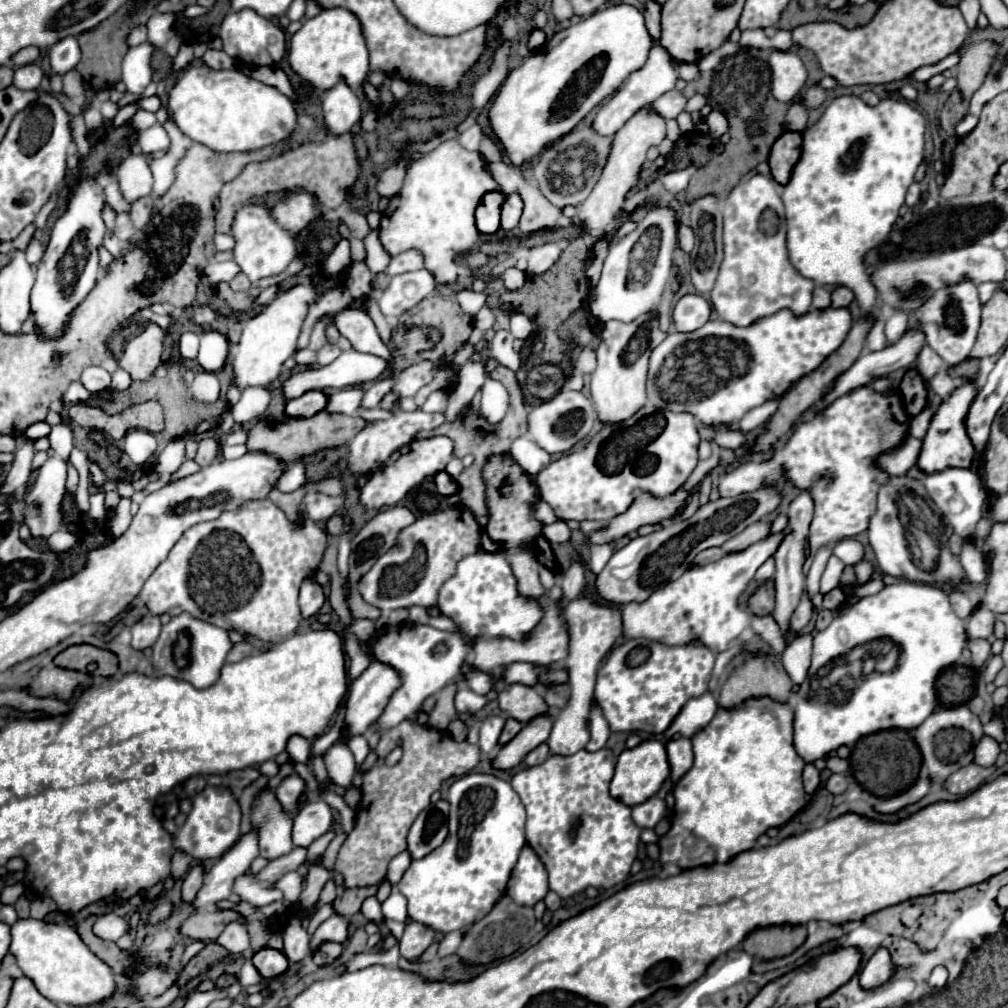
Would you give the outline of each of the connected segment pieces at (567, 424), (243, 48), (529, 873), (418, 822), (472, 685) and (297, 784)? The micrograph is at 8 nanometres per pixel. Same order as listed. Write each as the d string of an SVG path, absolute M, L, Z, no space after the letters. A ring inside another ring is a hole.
M563 391L563 393L557 393L551 401L543 401L541 405L531 409L527 433L547 453L557 455L557 453L569 451L575 443L579 443L591 431L593 423L595 423L595 409L591 399L579 391Z
M243 9L243 11L233 11L229 13L223 23L221 23L221 41L223 41L223 51L231 57L237 59L239 63L245 65L277 65L281 57L285 55L285 33L281 27L271 23L265 17L259 17L253 9Z
M525 845L511 873L505 893L517 905L533 907L537 901L545 899L547 891L549 891L549 883L547 883L545 865L539 861L537 853L529 845Z
M437 801L423 809L413 821L407 837L407 851L413 859L421 859L437 849L447 837L447 801Z
M469 671L467 681L465 681L465 685L469 689L473 689L475 693L479 693L479 695L487 695L491 691L493 683L495 683L493 675L489 675L489 673L475 673L475 671Z
M291 773L289 777L285 777L279 787L275 789L275 797L283 807L283 813L293 813L301 807L301 795L305 795L307 785L305 779L299 777L297 773Z

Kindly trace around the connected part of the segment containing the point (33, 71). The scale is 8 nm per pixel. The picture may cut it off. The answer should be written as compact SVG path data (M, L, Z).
M29 63L29 65L15 69L13 85L19 89L37 89L41 83L41 77L43 77L41 67L37 63Z

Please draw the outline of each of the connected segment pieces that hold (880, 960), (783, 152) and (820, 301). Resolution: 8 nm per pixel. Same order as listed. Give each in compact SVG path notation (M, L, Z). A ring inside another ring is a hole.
M879 949L863 967L863 971L859 973L859 985L861 989L877 989L881 985L885 985L895 973L895 965L891 963L889 951L887 949Z
M785 131L775 141L775 145L771 149L769 167L771 167L771 175L777 183L785 185L791 179L791 171L801 157L801 143L803 143L803 135L797 131Z
M815 287L813 291L813 309L825 309L831 305L831 293L825 287Z

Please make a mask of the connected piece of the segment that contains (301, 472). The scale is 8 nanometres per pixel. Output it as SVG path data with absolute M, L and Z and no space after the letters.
M301 461L291 463L285 473L279 477L277 481L277 489L283 493L291 493L295 489L299 489L299 485L305 483L305 465Z

